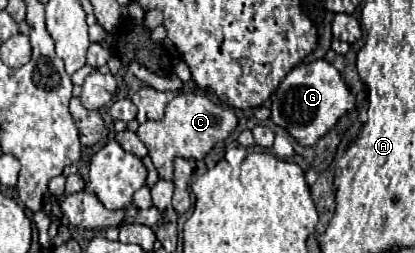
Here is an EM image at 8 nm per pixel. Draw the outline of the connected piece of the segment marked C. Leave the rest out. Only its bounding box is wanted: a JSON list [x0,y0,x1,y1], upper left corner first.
[138,93,236,181]

